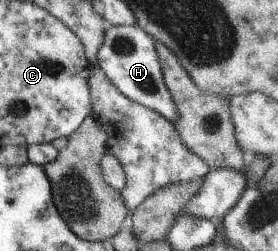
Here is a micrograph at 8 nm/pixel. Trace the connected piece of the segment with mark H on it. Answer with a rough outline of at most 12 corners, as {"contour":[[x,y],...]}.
{"contour":[[111,24],[99,67],[130,99],[174,125],[180,112],[156,41]]}

